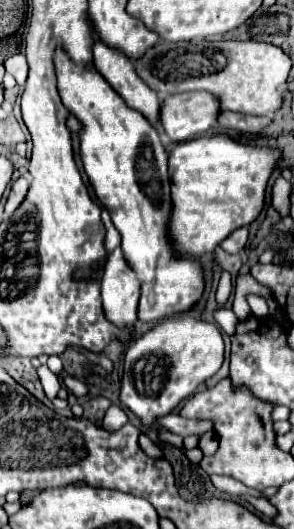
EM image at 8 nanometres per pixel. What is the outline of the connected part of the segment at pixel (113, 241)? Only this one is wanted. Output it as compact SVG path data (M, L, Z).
M103 212L103 224L105 224L105 228L107 228L105 246L107 246L107 252L111 252L113 248L117 248L117 246L121 244L121 236L119 236L117 228L113 226L113 222L111 222L111 218L109 218L109 214L107 214L107 212Z

